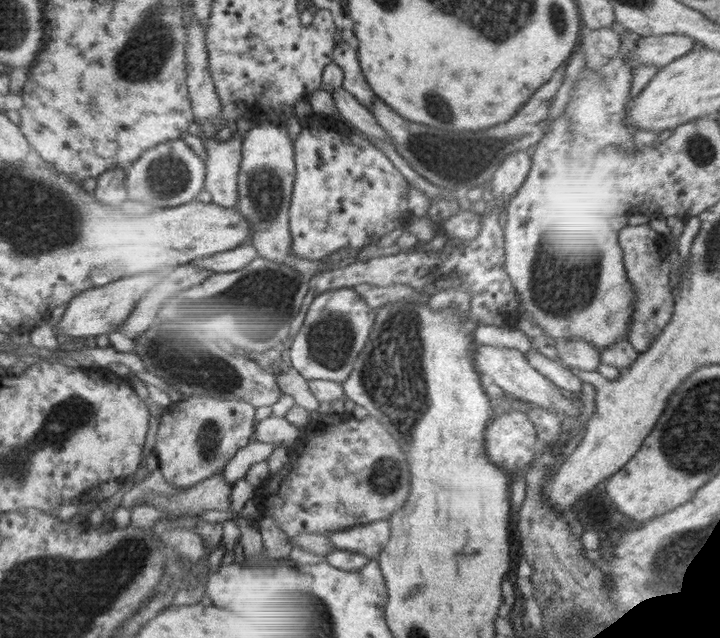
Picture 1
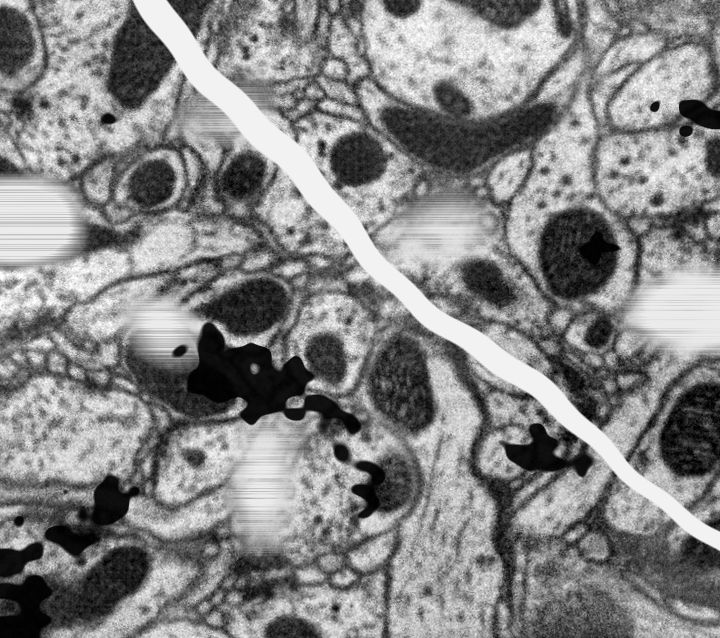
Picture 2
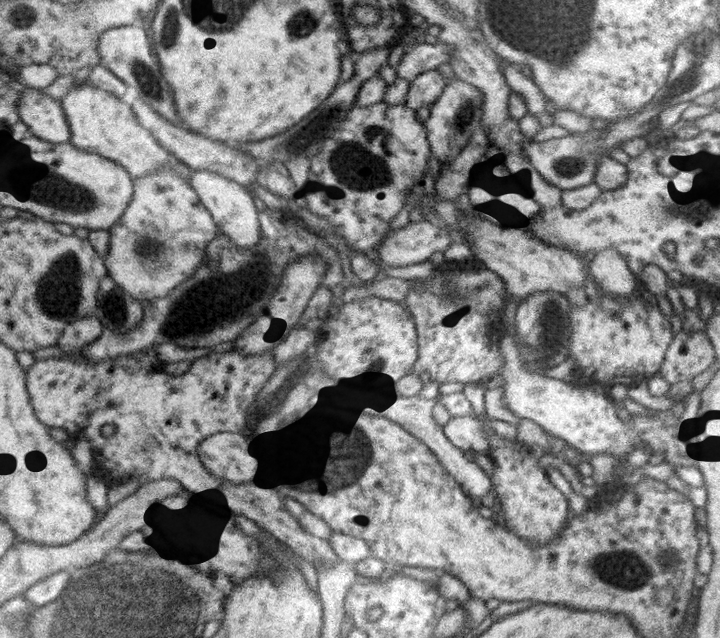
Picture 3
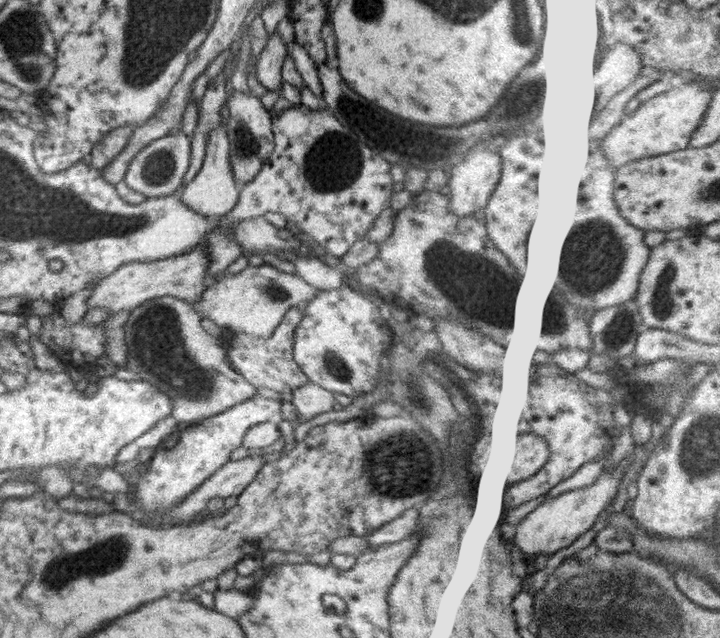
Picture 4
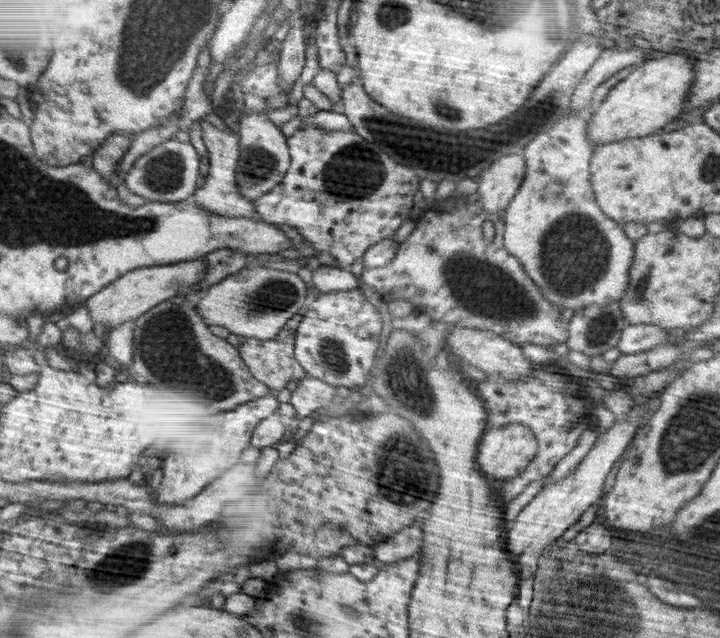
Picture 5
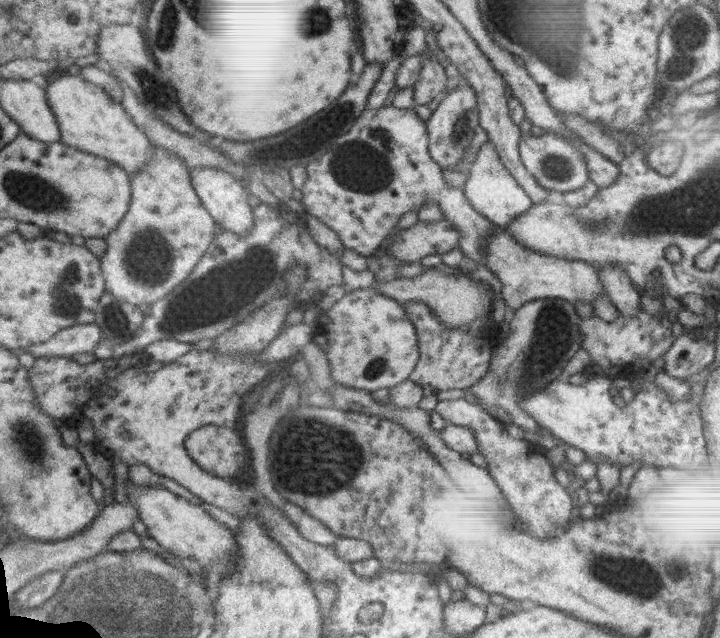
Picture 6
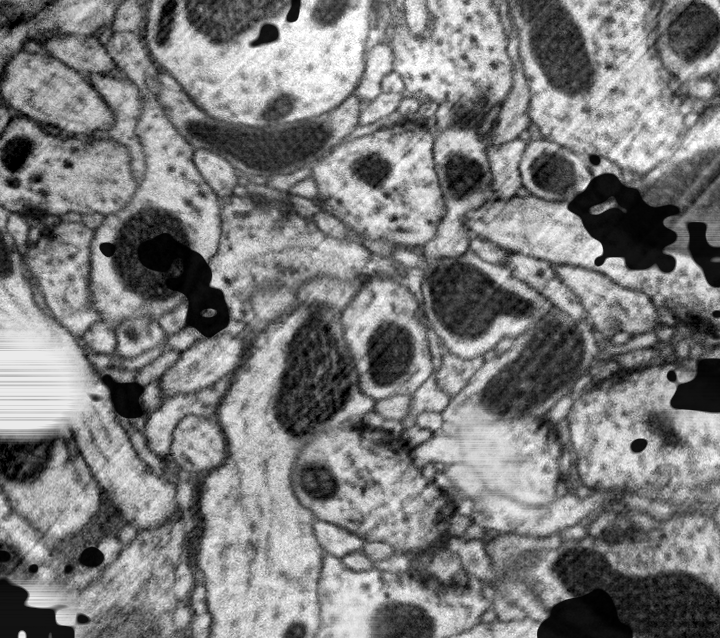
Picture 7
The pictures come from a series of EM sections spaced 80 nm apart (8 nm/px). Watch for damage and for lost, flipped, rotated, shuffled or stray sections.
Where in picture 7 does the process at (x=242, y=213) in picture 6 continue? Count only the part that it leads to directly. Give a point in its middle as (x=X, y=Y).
(x=219, y=175)

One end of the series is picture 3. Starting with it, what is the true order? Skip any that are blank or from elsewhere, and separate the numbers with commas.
3, 6, 4, 5, 2, 7, 1

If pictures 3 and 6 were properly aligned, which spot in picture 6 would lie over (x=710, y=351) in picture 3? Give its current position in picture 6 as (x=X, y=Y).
(x=710, y=346)

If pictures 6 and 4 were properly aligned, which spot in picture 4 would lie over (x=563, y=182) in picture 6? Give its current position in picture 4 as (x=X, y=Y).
(x=148, y=183)

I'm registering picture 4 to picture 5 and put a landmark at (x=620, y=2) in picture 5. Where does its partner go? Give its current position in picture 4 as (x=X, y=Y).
(x=648, y=25)

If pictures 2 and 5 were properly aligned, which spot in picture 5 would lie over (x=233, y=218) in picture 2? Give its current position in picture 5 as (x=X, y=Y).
(x=247, y=214)

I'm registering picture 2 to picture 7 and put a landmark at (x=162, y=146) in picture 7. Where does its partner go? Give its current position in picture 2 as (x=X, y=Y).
(x=567, y=139)

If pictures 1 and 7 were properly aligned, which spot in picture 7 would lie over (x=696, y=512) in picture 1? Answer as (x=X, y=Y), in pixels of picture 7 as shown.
(x=7, y=524)

